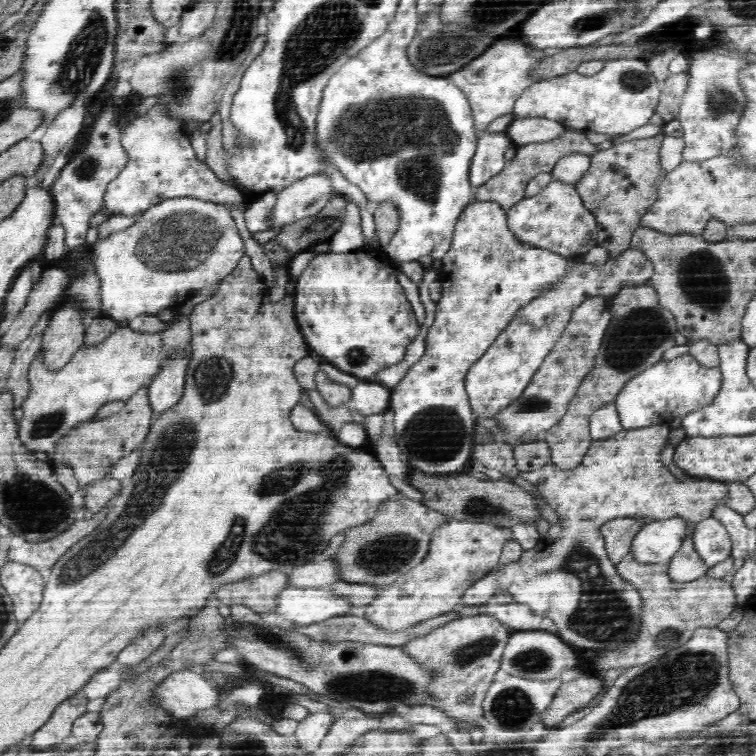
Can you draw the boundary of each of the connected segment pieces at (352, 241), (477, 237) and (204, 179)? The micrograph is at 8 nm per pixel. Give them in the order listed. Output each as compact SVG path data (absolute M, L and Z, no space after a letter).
M348 203L344 212L342 228L328 242L329 250L334 253L352 252L365 247L365 236L361 229L360 207L356 203Z
M478 200L462 210L451 246L441 261L442 296L437 302L434 322L425 337L425 356L414 362L400 384L391 390L389 402L389 407L394 410L394 439L400 452L410 467L428 473L468 471L478 427L472 418L472 407L464 386L465 373L485 354L522 306L546 292L552 281L559 279L570 265L583 261L583 258L561 258L550 251L521 243L507 225L507 211L495 201Z
M167 107L152 108L148 114L136 118L122 132L122 146L128 162L112 180L104 194L102 204L114 215L140 215L148 207L162 200L192 196L224 206L244 207L244 195L238 187L228 184L216 175L210 165L198 161L190 136L182 120L176 120Z

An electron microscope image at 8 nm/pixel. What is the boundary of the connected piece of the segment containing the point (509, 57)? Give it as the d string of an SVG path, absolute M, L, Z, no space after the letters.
M520 39L496 40L486 52L476 57L470 64L450 74L453 84L464 92L471 103L476 132L486 132L490 122L494 122L498 116L513 112L516 100L526 88L540 81L540 77L530 75L540 60L541 58L534 56L534 49L524 46Z

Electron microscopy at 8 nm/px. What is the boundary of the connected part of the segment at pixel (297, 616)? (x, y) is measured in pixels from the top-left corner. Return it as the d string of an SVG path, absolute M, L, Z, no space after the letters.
M286 586L276 596L276 607L273 612L284 616L284 619L294 625L307 625L332 616L350 614L350 610L352 610L352 603L328 588Z

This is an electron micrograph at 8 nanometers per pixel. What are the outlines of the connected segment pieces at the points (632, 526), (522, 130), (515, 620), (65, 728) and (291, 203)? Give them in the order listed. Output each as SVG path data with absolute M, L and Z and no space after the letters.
M636 518L614 519L604 525L602 529L605 549L609 560L617 565L632 550L632 540L638 531L652 518L636 520Z
M517 118L506 129L507 135L516 146L552 140L564 132L565 126L548 118Z
M488 604L482 614L496 616L500 622L516 628L516 630L546 630L554 632L556 626L544 615L536 614L527 604Z
M79 691L74 696L70 696L68 700L62 700L56 706L56 710L52 712L48 722L32 733L33 741L30 746L42 750L63 743L72 732L74 720L88 712L86 707L88 700L89 698L86 697L84 691Z
M326 173L304 177L276 192L276 204L269 217L270 229L316 216L336 195Z

